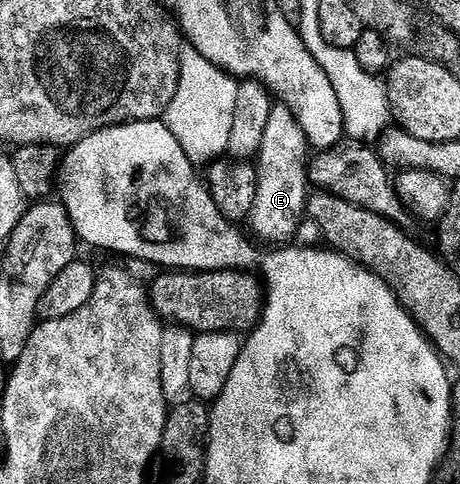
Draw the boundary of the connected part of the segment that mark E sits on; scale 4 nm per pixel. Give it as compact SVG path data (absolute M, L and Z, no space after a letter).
M274 105L263 142L255 158L255 167L258 172L257 195L253 200L253 212L249 219L249 227L251 226L252 232L261 241L287 244L299 231L299 223L304 221L309 197L307 153L309 154L307 137L301 132L296 118L289 112L287 106Z

